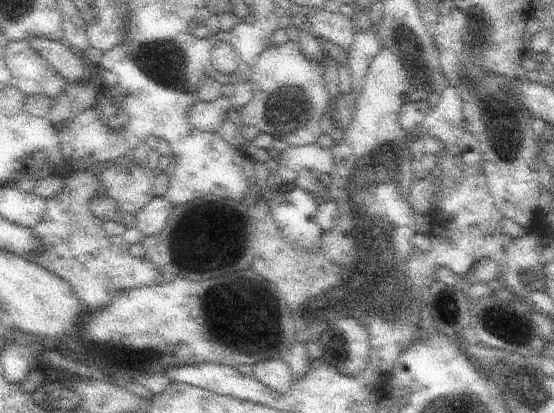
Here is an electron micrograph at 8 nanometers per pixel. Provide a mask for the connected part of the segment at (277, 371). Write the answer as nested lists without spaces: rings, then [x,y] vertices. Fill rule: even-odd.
[[[281,359],[259,361],[253,366],[253,371],[257,381],[261,381],[269,391],[273,389],[277,393],[289,393],[295,381],[289,365]]]

